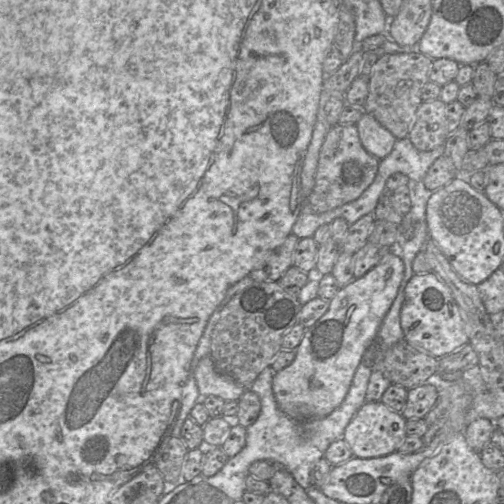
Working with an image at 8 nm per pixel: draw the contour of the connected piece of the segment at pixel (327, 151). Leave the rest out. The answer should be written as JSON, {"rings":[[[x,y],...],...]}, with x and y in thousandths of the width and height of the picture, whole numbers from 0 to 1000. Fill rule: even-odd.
{"rings":[[[706,246],[659,250],[633,300],[623,371],[607,393],[611,415],[641,423],[704,399],[746,353],[752,321],[720,292]]]}

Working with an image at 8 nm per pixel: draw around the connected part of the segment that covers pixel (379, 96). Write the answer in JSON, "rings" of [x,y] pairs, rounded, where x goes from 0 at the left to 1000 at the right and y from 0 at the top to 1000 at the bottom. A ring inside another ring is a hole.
{"rings":[[[792,105],[750,115],[728,155],[730,187],[722,204],[724,222],[740,228],[790,278],[810,274],[825,222],[837,200],[837,175],[853,161],[859,119],[833,105]]]}

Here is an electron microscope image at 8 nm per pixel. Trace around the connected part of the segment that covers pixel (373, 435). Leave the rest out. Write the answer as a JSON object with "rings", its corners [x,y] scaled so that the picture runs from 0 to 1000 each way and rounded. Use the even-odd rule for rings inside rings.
{"rings":[[[726,796],[685,849],[681,871],[708,909],[744,909],[790,895],[806,863],[806,831],[756,796]]]}

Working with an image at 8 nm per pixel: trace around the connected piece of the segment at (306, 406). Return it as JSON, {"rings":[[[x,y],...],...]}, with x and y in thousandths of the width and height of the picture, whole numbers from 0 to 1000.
{"rings":[[[772,500],[720,550],[675,571],[655,595],[649,619],[607,651],[581,718],[542,748],[542,780],[562,819],[581,831],[633,829],[675,806],[726,694],[744,677],[756,641],[790,583],[802,534],[794,506]]]}

